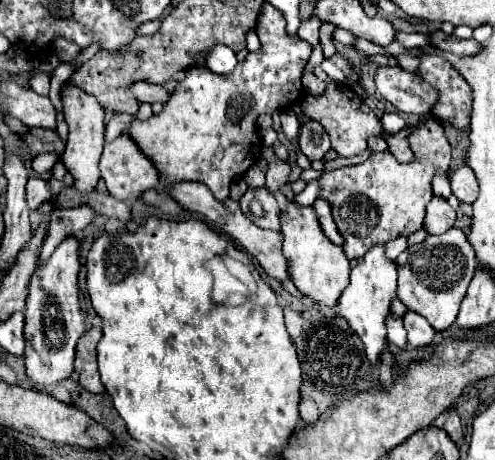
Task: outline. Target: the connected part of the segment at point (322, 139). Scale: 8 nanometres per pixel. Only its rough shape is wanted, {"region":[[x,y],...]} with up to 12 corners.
{"region":[[316,120],[302,124],[300,150],[320,160],[330,150],[330,138]]}

